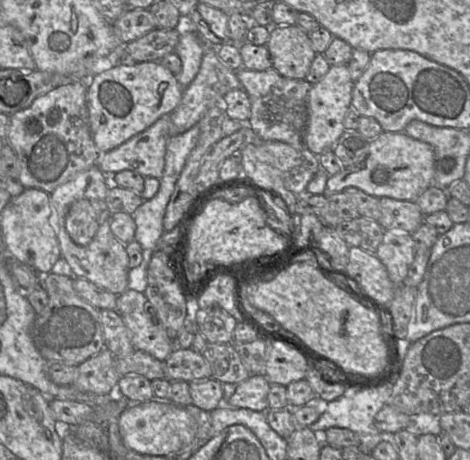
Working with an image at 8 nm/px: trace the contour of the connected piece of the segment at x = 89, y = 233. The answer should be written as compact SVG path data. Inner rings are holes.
M83 198L74 201L66 216L66 230L70 238L79 246L88 245L109 212L106 200Z

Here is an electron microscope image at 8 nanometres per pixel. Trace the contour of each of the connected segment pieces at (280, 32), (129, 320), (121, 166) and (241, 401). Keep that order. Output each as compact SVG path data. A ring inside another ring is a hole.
M274 25L266 44L272 68L290 79L305 79L317 53L309 34L295 25Z
M126 289L117 296L116 311L126 325L136 350L164 362L176 348L144 293Z
M164 114L143 132L102 153L97 162L99 168L108 176L133 170L144 177L160 179L165 167L170 123L170 114Z
M250 375L248 379L237 384L234 394L228 400L228 406L267 412L270 386L264 375Z

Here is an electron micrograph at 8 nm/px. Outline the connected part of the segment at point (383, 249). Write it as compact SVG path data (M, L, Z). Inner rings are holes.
M385 231L376 256L387 269L390 280L403 285L415 257L415 243L408 232Z

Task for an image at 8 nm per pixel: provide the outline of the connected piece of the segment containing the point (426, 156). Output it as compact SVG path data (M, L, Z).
M383 131L370 141L364 161L353 167L343 168L334 176L329 176L325 194L338 193L349 187L355 187L377 198L389 197L414 201L433 184L434 166L435 154L431 145L408 136L404 131Z

